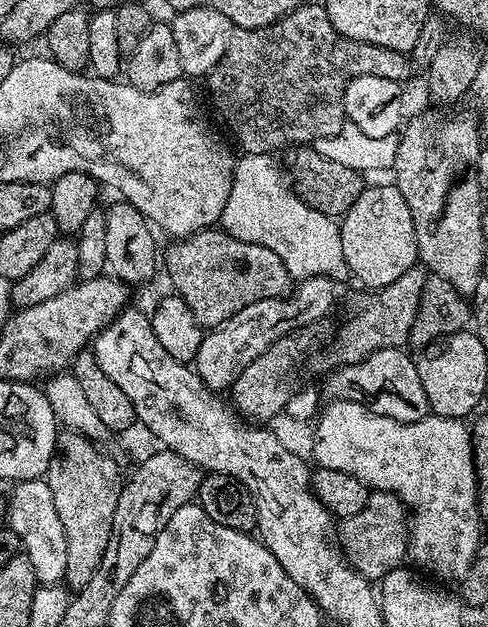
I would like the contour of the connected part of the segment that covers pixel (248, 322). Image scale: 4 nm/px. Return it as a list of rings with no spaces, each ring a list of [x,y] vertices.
[[[307,278],[296,283],[288,298],[268,298],[247,304],[247,308],[235,312],[235,316],[221,326],[212,327],[202,337],[195,359],[197,375],[208,384],[210,390],[228,391],[249,367],[251,360],[259,360],[259,356],[263,356],[263,352],[267,352],[275,340],[293,330],[304,330],[313,322],[325,320],[333,306],[333,286],[335,282],[331,278]]]

